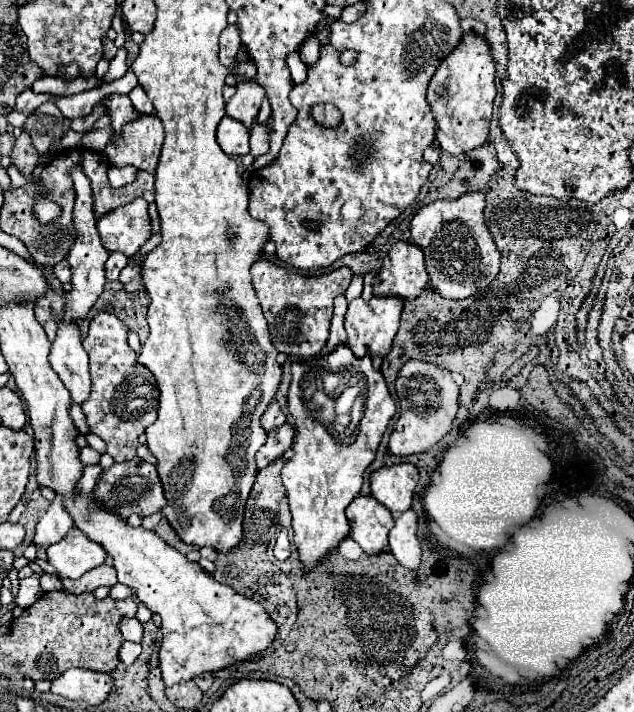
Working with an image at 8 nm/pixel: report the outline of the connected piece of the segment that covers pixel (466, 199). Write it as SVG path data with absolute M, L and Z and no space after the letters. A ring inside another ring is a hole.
M464 193L456 201L434 201L432 205L420 209L410 223L410 239L414 245L418 245L424 251L430 285L434 291L438 291L446 299L460 301L464 297L476 295L478 291L488 287L492 281L492 275L498 275L500 271L500 251L494 243L492 233L486 227L484 205L486 203L482 193Z

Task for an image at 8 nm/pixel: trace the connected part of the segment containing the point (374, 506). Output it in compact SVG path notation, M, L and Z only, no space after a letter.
M356 497L346 507L350 521L350 537L368 555L378 555L388 547L388 533L394 527L390 511L374 497Z

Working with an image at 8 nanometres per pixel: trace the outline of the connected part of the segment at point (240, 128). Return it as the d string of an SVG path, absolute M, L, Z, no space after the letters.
M224 117L218 125L218 145L226 155L240 157L250 153L250 131L236 119Z

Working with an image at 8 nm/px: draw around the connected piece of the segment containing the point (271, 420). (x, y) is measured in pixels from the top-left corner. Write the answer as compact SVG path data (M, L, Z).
M274 399L274 401L268 405L268 409L264 411L264 415L262 415L262 427L264 427L266 431L272 431L272 429L280 427L284 421L286 421L286 415L284 415L284 411L280 409L278 401Z

